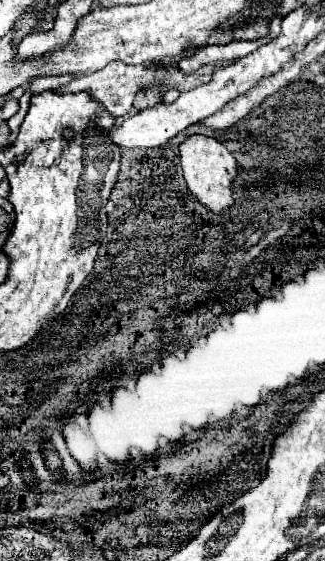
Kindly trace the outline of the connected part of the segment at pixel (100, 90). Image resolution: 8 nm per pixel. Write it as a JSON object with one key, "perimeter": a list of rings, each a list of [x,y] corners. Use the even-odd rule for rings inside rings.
{"perimeter":[[[112,61],[112,63],[108,63],[104,69],[92,73],[92,75],[84,75],[84,77],[80,77],[80,79],[74,79],[74,81],[68,83],[66,87],[58,87],[56,91],[64,91],[64,93],[66,93],[66,91],[68,91],[68,93],[90,91],[114,117],[120,117],[120,115],[126,115],[126,113],[132,111],[132,103],[134,103],[136,93],[156,81],[160,67],[162,67],[160,63],[154,63],[154,65],[146,67],[146,65],[126,65],[126,63],[122,63],[122,61]]]}

